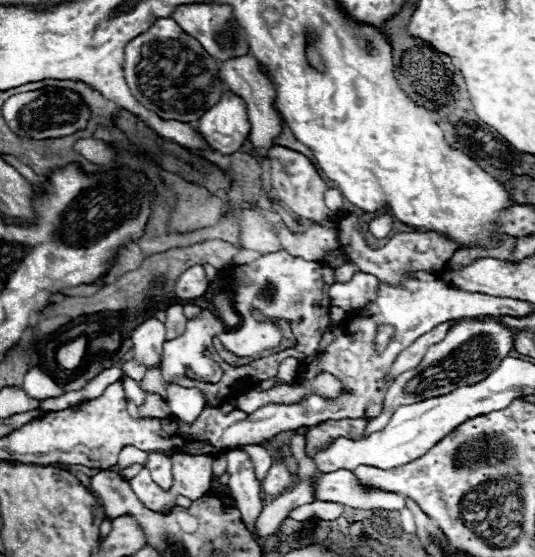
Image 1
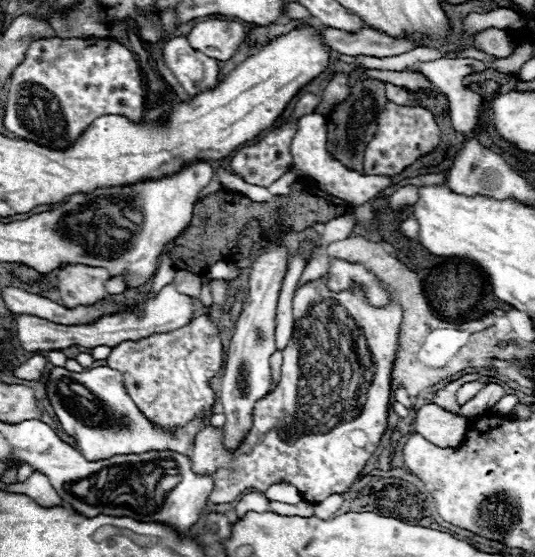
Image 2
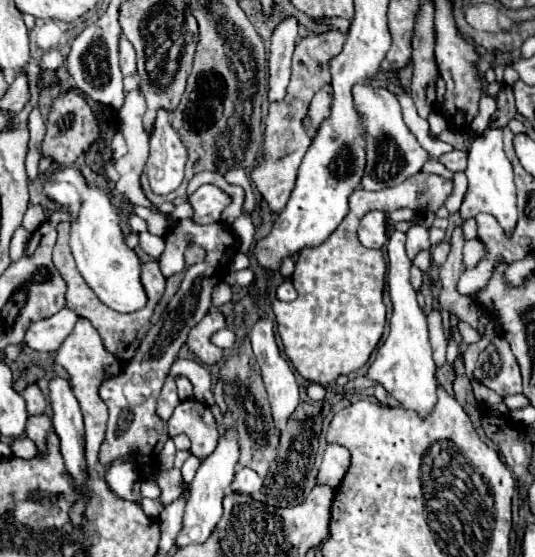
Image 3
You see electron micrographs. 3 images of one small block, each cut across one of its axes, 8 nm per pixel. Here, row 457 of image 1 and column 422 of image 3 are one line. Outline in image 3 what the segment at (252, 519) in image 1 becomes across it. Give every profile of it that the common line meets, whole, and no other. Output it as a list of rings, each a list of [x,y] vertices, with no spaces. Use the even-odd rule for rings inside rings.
[[[412,224],[410,230],[406,232],[408,240],[406,240],[406,254],[410,260],[414,260],[414,256],[424,250],[424,248],[430,248],[430,240],[428,240],[428,228],[424,226],[418,226],[418,224]]]

